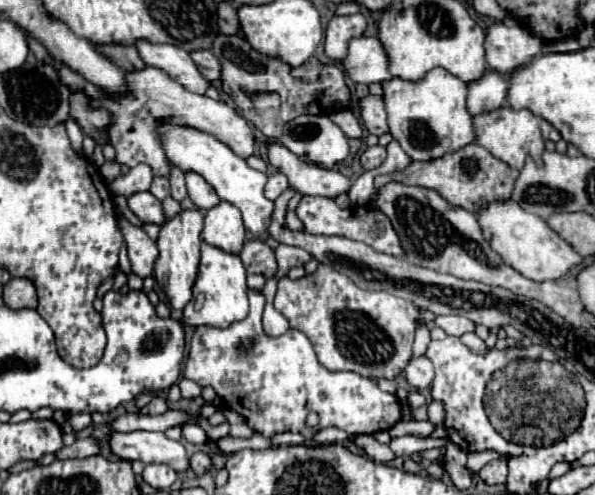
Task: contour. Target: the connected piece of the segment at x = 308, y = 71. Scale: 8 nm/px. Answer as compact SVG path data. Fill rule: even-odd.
M310 57L306 63L302 63L300 67L294 67L290 73L292 77L298 77L302 81L316 81L320 69L322 69L322 63L316 57Z

